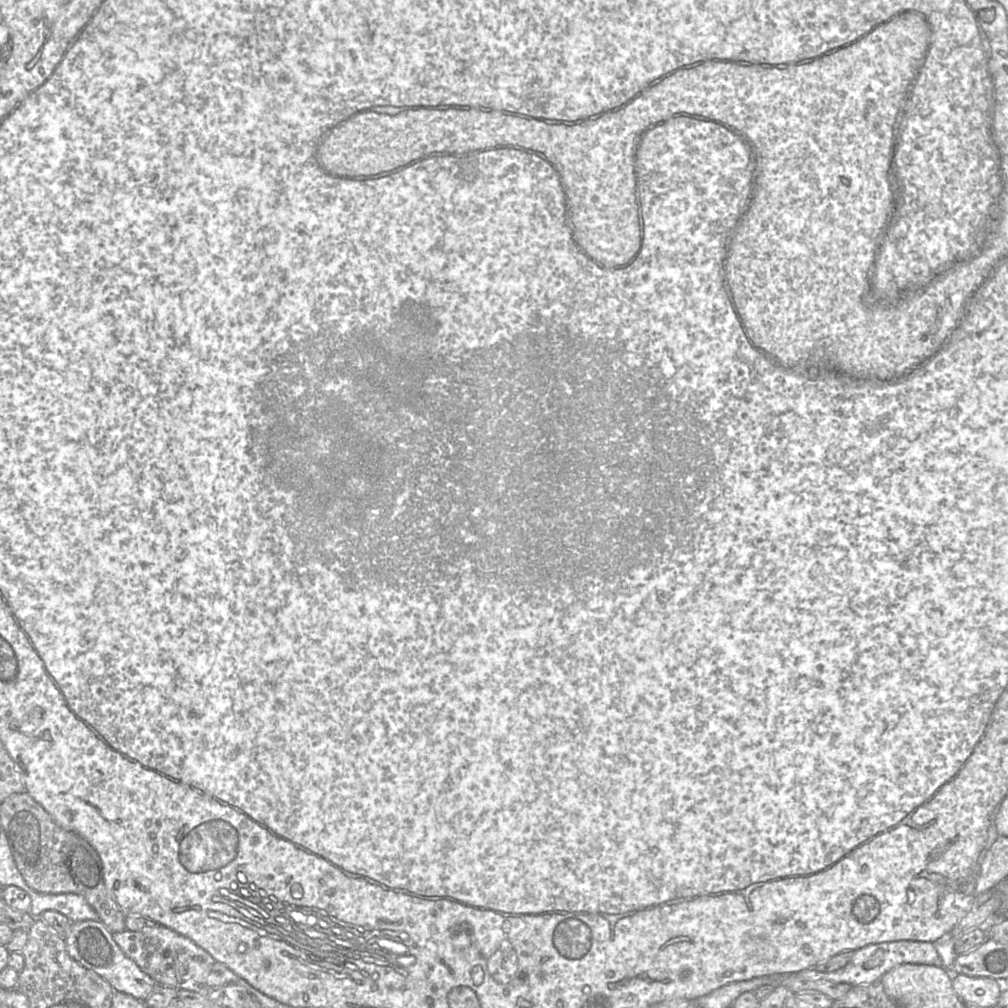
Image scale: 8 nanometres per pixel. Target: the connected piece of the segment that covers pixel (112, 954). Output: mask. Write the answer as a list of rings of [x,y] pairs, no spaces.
[[[99,919],[72,923],[64,940],[69,956],[84,968],[105,979],[115,992],[145,1001],[158,986],[153,978],[123,953],[114,941],[113,933]]]

